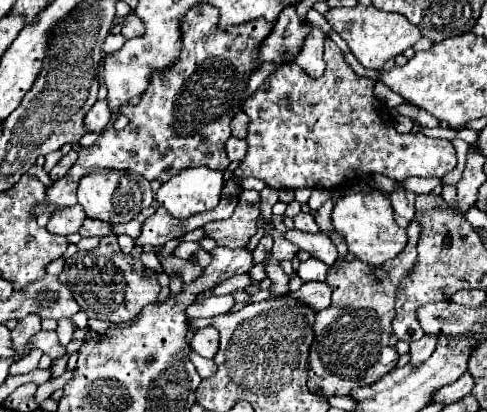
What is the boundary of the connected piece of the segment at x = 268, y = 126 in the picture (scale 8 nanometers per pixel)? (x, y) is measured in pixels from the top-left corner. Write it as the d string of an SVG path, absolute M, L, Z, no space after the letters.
M327 39L325 55L327 69L319 79L311 79L299 65L279 67L271 73L263 85L241 105L249 115L247 155L241 165L233 171L235 177L257 177L271 189L325 189L331 191L337 185L353 179L353 175L373 175L381 173L389 179L401 181L401 177L443 177L457 165L457 155L447 139L431 139L423 133L397 133L391 115L383 113L383 103L375 99L373 85L369 77L357 75L345 61L341 49Z

